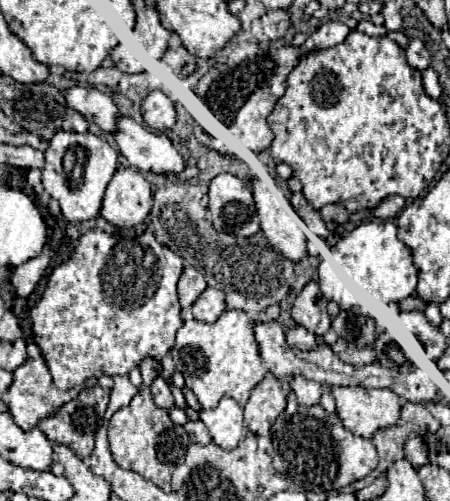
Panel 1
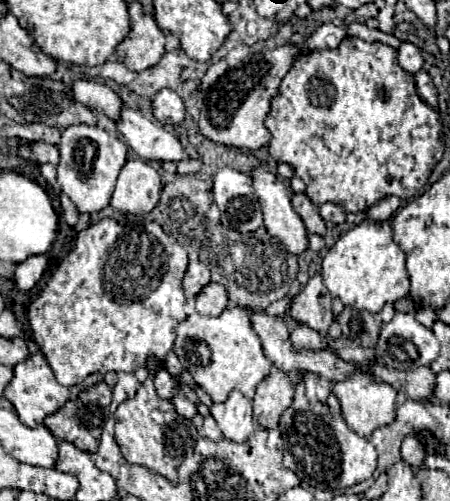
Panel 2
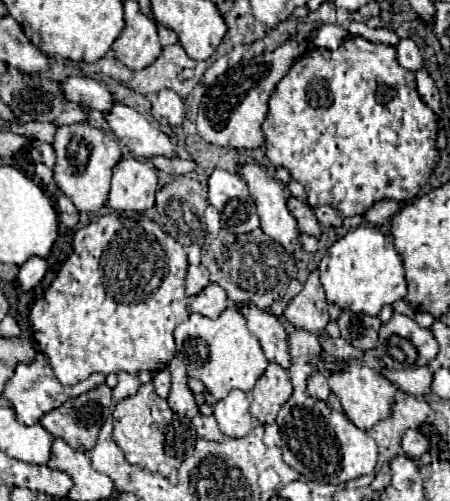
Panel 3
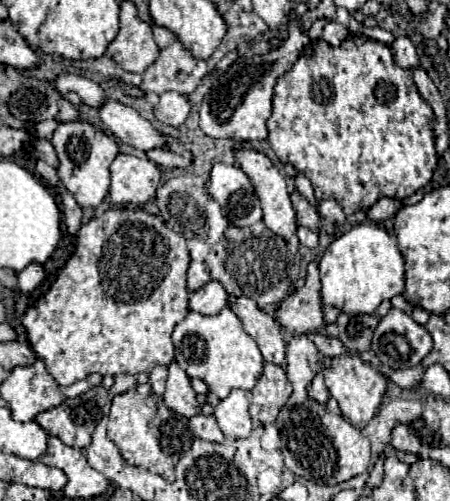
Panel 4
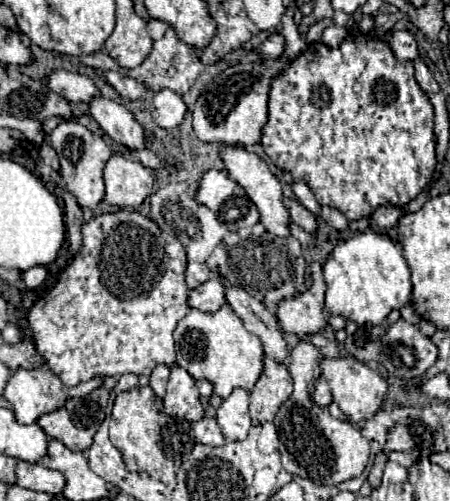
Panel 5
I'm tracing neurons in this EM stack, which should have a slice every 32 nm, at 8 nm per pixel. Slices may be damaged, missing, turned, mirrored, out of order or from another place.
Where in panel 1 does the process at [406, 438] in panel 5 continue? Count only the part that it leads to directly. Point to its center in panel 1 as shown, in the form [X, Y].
[416, 448]

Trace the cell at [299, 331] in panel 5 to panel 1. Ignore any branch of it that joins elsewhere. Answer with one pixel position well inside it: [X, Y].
[310, 308]

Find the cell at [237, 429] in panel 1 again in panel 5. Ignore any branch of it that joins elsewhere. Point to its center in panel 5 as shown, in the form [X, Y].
[233, 417]

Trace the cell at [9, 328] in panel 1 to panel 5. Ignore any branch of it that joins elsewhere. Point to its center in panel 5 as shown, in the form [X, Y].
[12, 333]

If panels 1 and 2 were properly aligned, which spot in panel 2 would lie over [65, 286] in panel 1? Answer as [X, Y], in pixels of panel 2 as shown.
[67, 281]

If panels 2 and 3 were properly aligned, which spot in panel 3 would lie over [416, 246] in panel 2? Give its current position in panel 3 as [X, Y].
[415, 250]

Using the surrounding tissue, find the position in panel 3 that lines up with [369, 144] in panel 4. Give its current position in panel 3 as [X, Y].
[365, 146]

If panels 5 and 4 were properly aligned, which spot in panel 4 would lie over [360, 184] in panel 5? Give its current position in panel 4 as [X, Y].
[360, 179]

